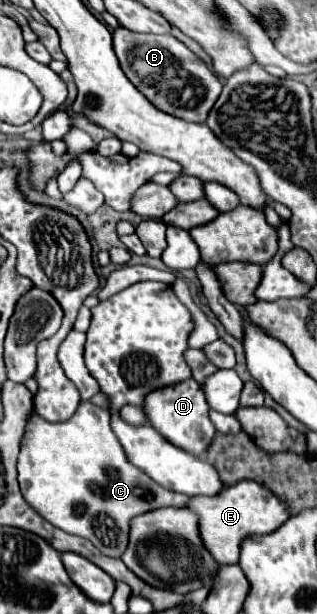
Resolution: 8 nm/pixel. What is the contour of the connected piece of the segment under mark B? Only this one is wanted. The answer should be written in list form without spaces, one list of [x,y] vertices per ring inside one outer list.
[[[118,26],[114,30],[114,52],[128,80],[162,112],[188,122],[206,122],[206,116],[220,96],[222,84],[210,72],[202,58],[188,50],[174,36],[136,34]]]

